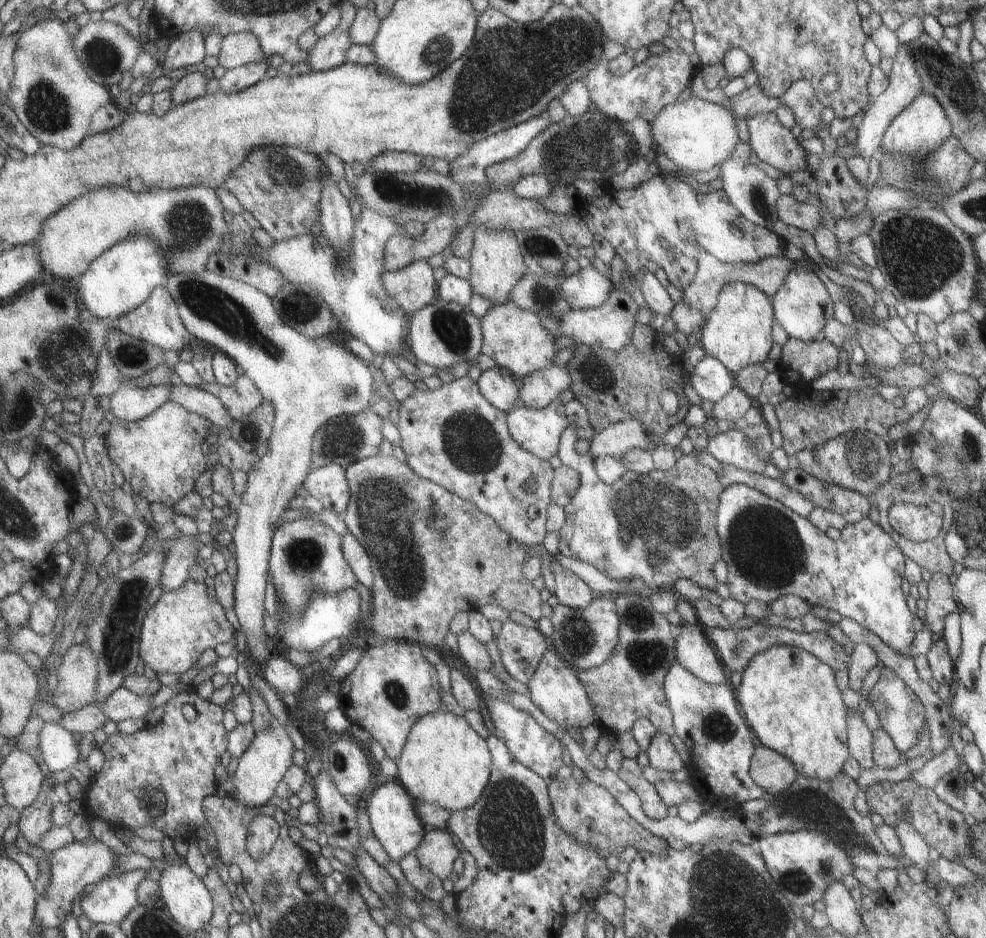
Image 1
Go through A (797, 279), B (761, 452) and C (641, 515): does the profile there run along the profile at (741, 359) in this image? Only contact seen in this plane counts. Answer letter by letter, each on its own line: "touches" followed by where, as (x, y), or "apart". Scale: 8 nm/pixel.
A: touches (772, 312)
B: apart
C: apart

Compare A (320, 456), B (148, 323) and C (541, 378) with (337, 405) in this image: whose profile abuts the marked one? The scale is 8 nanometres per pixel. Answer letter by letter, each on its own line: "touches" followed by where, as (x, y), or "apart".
A: touches (329, 422)
B: touches (178, 309)
C: apart

